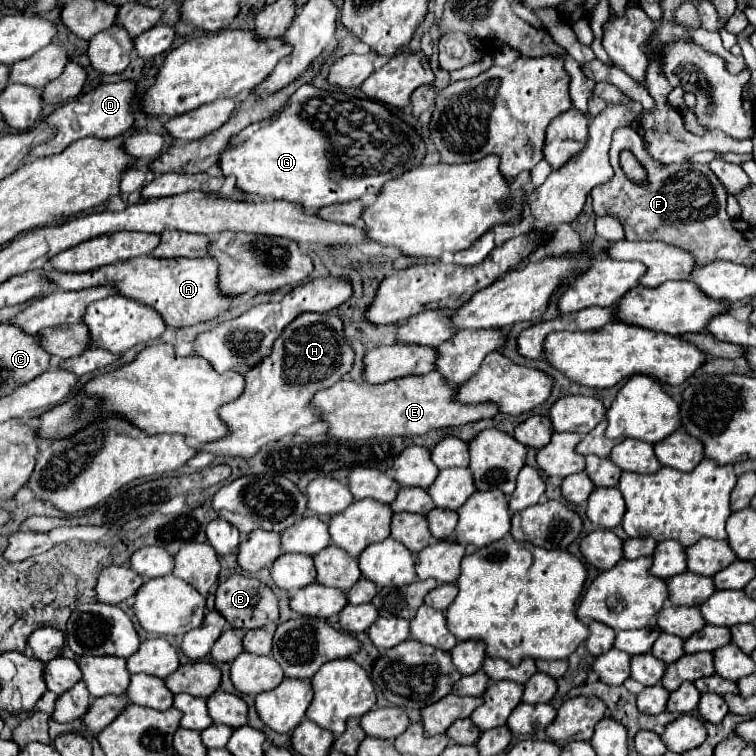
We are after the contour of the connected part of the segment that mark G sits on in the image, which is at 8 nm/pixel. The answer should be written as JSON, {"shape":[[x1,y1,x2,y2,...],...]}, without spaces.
{"shape":[[301,85,291,95,281,113,273,115,269,123,267,119,251,123,229,141,227,149,221,155,221,171,223,175,235,175,237,187,245,193,257,195,261,199,285,199,291,203,299,203,309,211,319,211,321,207,333,203,361,199,367,193,381,193,383,185,389,179,421,165,423,155,417,151,417,147,427,147,421,133,417,133,409,123,395,117,385,105,369,99,359,99,343,91,323,91,313,85]]}

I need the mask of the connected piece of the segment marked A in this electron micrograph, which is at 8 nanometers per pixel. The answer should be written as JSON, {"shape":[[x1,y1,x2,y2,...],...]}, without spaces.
{"shape":[[153,255,145,257,133,257,123,263,105,265,103,269,87,271,87,273,59,273,49,271,47,277,57,283,59,289,77,291,101,285,105,281,115,281,119,287,119,293,125,297,131,297,135,301,141,301,161,313,167,325,173,327,191,327,197,323,207,321,219,321,225,311,231,309,231,305,239,297,229,297,227,293,221,293,219,289,219,265,213,257,203,259,187,259,187,257,173,257,173,259,159,259]]}

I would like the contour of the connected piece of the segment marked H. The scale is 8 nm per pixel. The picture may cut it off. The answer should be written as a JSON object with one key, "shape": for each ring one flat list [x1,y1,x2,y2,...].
{"shape":[[337,311,301,313,301,317,295,317,293,323,283,329,281,337,277,337,271,355,245,373,247,385,243,395,219,409,221,419,229,427,229,435,201,445,199,451,251,457,269,441,275,443,295,435,313,441,329,437,328,426,319,420,321,413,311,405,311,399,317,391,329,389,345,373,349,373,353,367,353,357,355,353,349,347,343,321]]}

